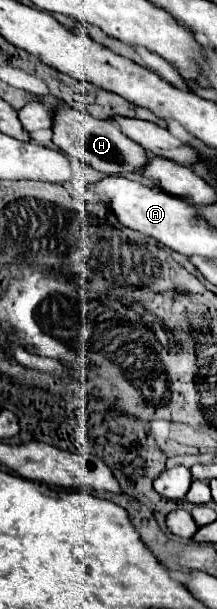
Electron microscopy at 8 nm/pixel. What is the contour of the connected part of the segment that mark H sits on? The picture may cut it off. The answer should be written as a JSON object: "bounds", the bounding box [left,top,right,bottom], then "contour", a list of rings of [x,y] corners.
{"bounds":[36,96,146,176],"contour":[[[36,96],[36,100],[40,104],[46,104],[52,108],[52,112],[54,112],[52,142],[64,154],[68,154],[76,160],[82,160],[82,162],[90,164],[92,168],[96,168],[108,176],[124,174],[124,172],[136,172],[142,168],[142,164],[146,164],[146,150],[142,146],[138,146],[136,142],[132,142],[130,138],[126,138],[114,122],[98,120],[98,118],[92,118],[88,112],[74,110],[62,98],[54,98],[54,102],[50,102],[48,96]]]}

